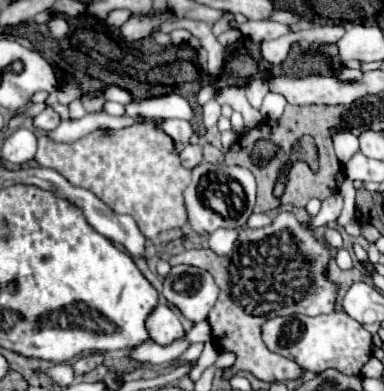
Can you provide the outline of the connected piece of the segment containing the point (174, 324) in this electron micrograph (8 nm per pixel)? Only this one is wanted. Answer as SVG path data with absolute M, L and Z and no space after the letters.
M157 304L147 322L145 322L145 328L149 332L149 336L155 340L155 342L161 342L161 344L169 344L171 340L175 338L181 338L185 334L179 318L163 304Z

